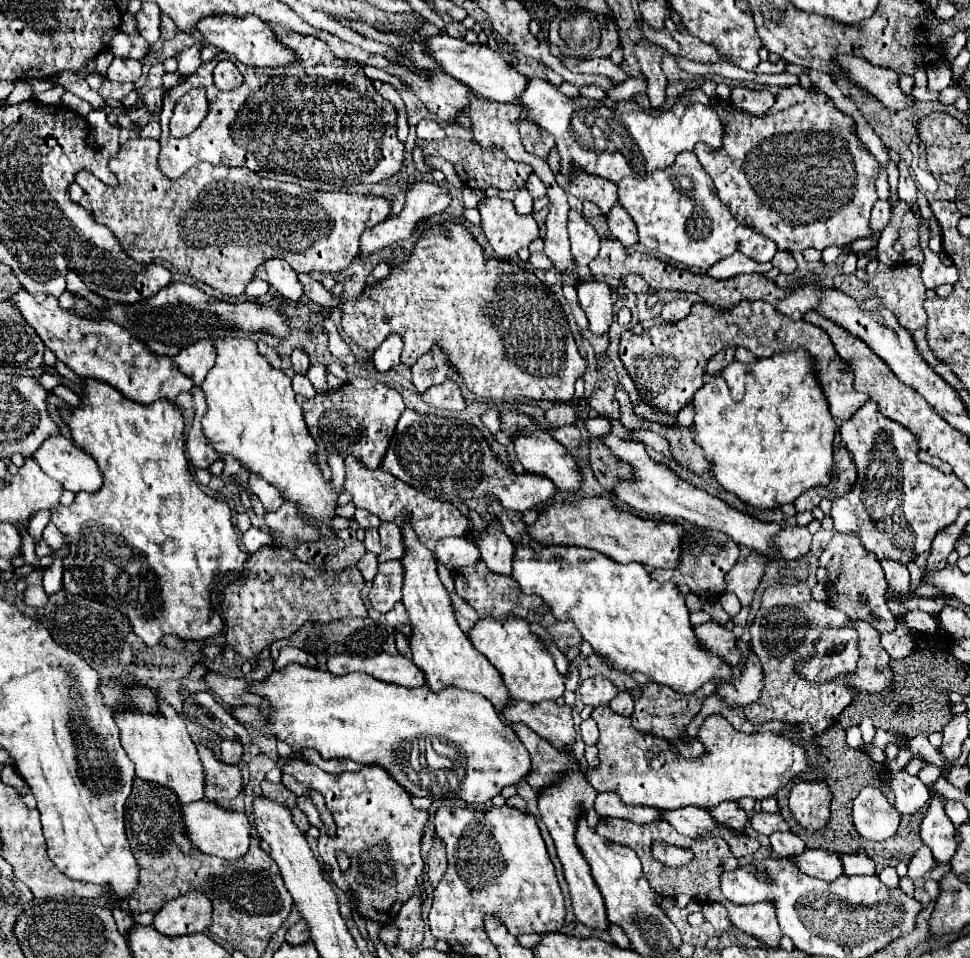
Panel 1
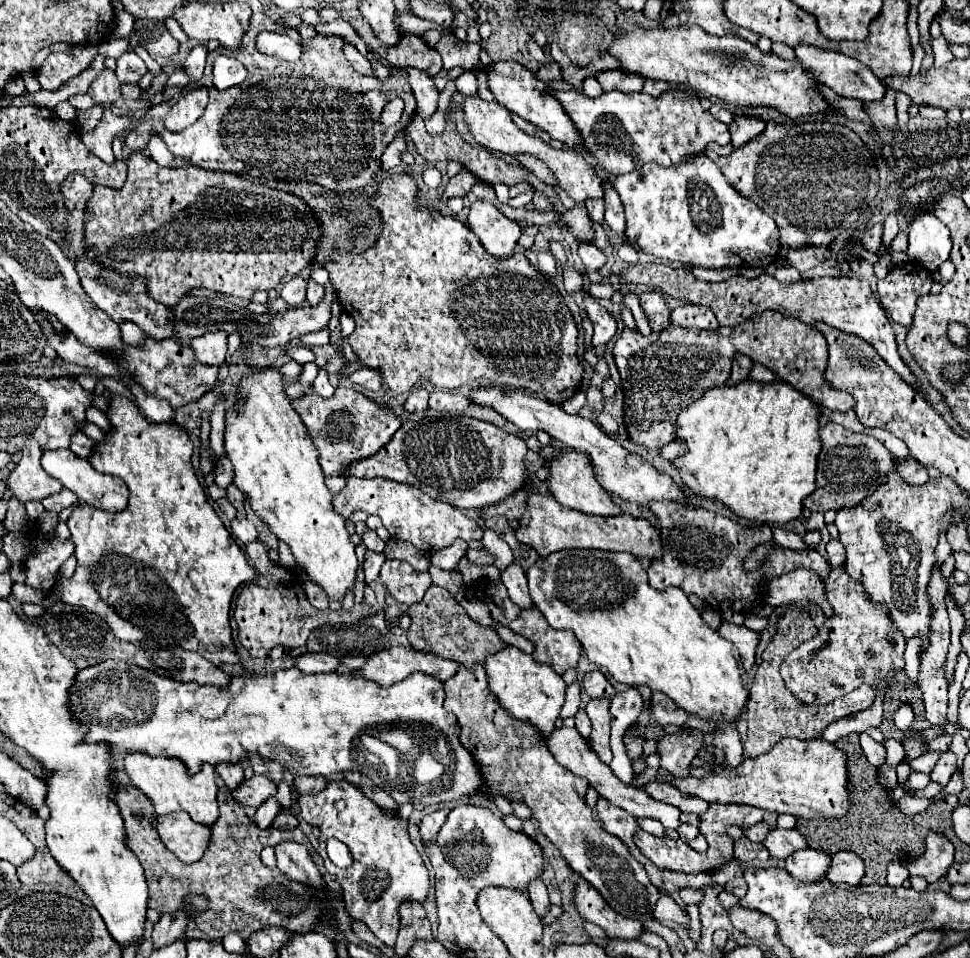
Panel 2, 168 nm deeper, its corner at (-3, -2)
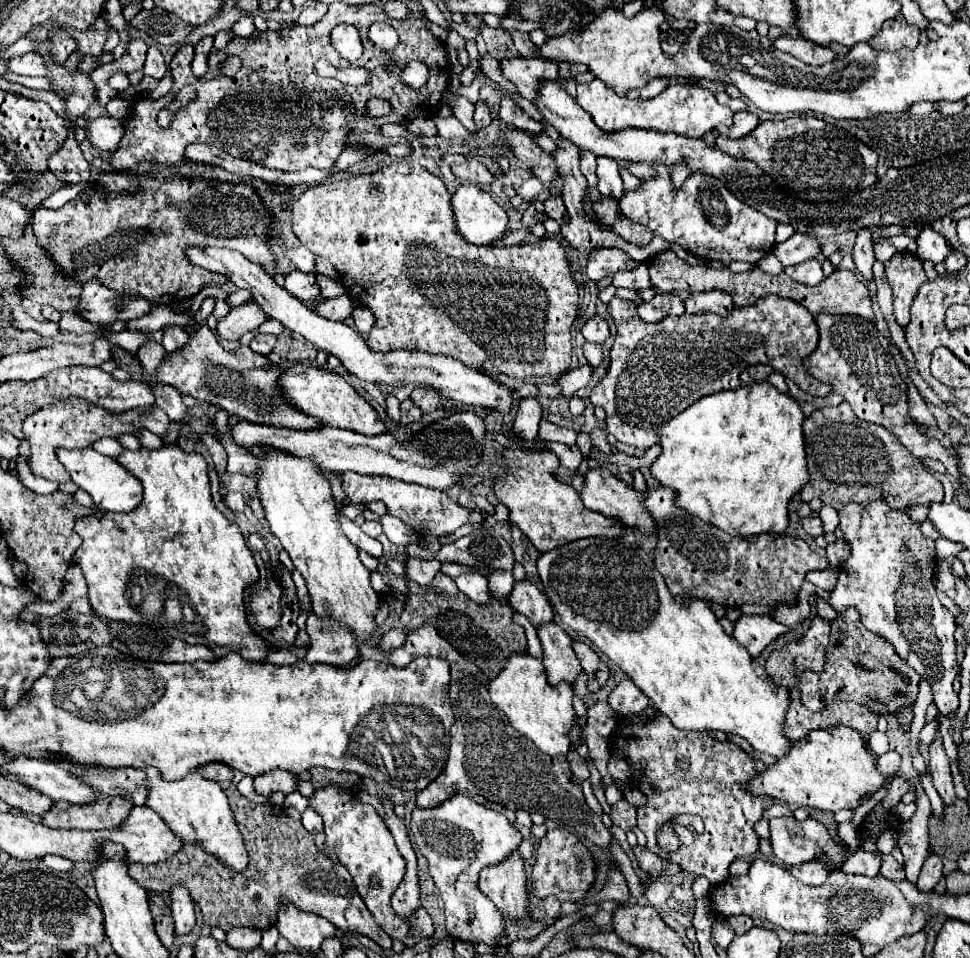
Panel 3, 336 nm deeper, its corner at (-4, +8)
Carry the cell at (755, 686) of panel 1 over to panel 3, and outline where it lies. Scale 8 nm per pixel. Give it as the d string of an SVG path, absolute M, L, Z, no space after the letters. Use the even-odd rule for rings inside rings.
M665 715L645 725L625 723L625 729L617 735L615 751L625 753L631 765L631 785L647 795L647 805L637 809L637 827L647 835L647 849L681 865L689 873L707 877L711 885L723 883L735 859L757 853L759 837L753 825L773 805L771 797L753 797L743 787L745 779L755 775L751 757L731 741L717 741L709 733L681 731ZM679 813L699 815L705 823L705 833L698 835L686 826L675 824L681 847L677 851L665 851L657 845L655 837Z

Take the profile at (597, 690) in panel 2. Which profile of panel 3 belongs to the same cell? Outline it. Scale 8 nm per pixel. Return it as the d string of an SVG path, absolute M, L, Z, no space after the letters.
M579 641L573 643L573 649L575 649L577 657L581 659L581 667L583 667L583 671L585 671L587 675L595 675L597 669L599 669L599 663L601 663L599 655L597 655L589 645L579 643Z

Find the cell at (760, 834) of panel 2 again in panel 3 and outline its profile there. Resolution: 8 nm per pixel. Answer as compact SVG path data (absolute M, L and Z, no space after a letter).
M777 803L771 805L771 807L763 813L765 819L773 819L773 817L789 817L789 815L793 815L791 809L789 809L787 805L777 805Z

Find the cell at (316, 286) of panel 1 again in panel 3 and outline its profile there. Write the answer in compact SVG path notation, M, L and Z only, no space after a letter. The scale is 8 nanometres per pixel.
M317 273L317 285L319 285L319 289L321 289L321 297L323 297L323 299L337 297L337 295L345 293L345 289L343 289L341 283L335 283L333 279L329 279L329 277L325 277L325 275L319 275L319 273Z

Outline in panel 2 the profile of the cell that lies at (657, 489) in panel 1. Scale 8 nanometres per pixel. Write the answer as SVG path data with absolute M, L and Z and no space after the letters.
M476 387L470 393L470 403L494 409L506 421L514 423L522 431L530 431L530 433L546 431L558 445L588 453L590 459L594 461L594 471L596 471L600 485L616 497L634 501L638 505L648 505L650 501L666 501L666 499L676 499L682 505L690 505L690 501L682 495L680 487L672 481L672 477L658 473L648 461L644 461L642 457L638 457L634 453L628 453L618 441L614 441L608 433L604 433L598 423L594 423L590 419L582 419L578 415L568 415L556 403L536 399L536 397L524 395L520 391L504 393L502 389L496 389L496 387Z

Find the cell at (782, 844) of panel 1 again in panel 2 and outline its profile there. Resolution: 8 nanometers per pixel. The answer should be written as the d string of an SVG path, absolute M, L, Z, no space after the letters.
M802 849L786 859L786 871L802 881L802 883L816 883L822 881L830 869L832 855L828 851L818 849Z

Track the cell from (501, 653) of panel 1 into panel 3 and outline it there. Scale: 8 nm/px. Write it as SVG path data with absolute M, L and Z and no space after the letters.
M513 653L509 661L503 665L503 671L489 681L489 697L497 709L501 709L509 723L527 739L531 739L543 753L561 755L569 751L571 741L567 739L567 731L573 725L573 687L567 683L551 685L545 677L541 659L529 653Z

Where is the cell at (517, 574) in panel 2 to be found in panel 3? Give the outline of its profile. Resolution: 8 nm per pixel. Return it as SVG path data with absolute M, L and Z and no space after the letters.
M527 579L515 581L513 593L509 595L509 603L517 613L525 615L535 627L545 621L551 621L555 615L551 603L545 599L545 595Z

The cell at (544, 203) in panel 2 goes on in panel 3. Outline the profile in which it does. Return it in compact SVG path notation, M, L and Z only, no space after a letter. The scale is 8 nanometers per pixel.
M551 195L551 197L543 203L543 207L545 207L545 213L547 213L551 219L559 221L559 223L561 223L563 217L567 217L567 215L565 215L565 205L563 205L561 195Z

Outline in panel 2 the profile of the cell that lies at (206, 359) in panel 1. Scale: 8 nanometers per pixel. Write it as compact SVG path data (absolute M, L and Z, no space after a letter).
M206 333L190 341L190 347L196 353L196 359L204 365L222 365L228 351L228 333Z

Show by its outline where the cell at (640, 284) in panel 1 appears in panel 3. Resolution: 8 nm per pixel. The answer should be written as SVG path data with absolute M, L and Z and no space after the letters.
M657 293L651 301L641 301L637 311L643 321L655 323L669 315L683 315L685 307L683 307L683 301L675 293Z

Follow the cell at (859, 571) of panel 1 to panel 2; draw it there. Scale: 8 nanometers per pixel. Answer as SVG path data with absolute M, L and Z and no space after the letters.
M832 567L830 575L824 579L826 585L826 597L830 605L834 605L834 617L826 619L824 625L818 629L818 635L812 641L806 641L798 649L794 649L784 663L780 665L780 675L786 683L786 689L802 701L802 705L826 705L850 691L854 691L860 685L870 685L876 689L876 693L882 693L886 697L888 691L888 677L896 671L904 669L904 637L902 633L890 623L890 617L886 615L886 607L874 605L866 593L862 591L862 585L852 583L844 567Z

